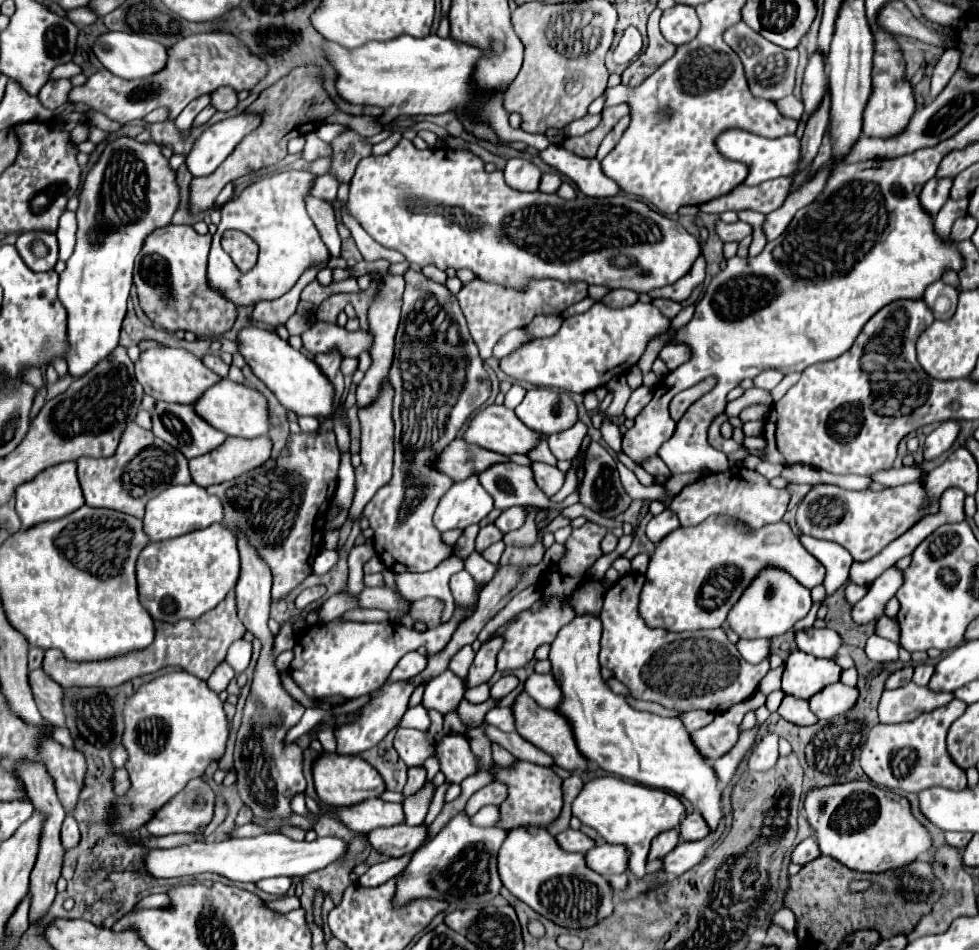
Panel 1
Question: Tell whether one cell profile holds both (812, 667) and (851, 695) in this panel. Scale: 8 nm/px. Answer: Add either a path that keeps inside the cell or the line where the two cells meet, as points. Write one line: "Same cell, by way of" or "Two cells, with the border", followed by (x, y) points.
Two cells, with the border (808, 701), (821, 688), (840, 681)

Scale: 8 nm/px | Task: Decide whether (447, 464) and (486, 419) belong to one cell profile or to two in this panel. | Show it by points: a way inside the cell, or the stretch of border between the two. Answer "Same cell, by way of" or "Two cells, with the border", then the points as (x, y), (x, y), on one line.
Two cells, with the border (464, 436), (466, 441), (471, 444), (476, 444), (481, 446), (481, 448), (509, 456)

